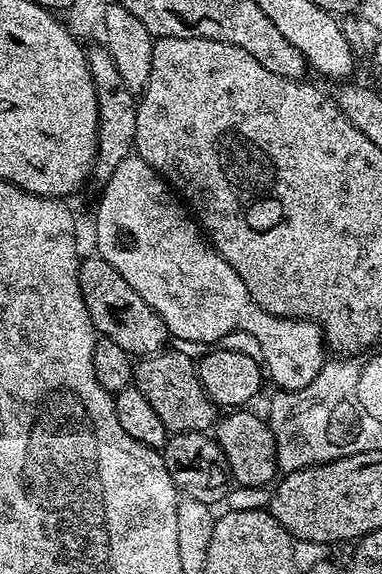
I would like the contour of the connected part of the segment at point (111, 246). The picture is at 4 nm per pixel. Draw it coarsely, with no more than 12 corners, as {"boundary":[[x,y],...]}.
{"boundary":[[131,155],[101,186],[97,256],[210,347],[250,333],[283,393],[320,326],[248,295],[169,184]]}

